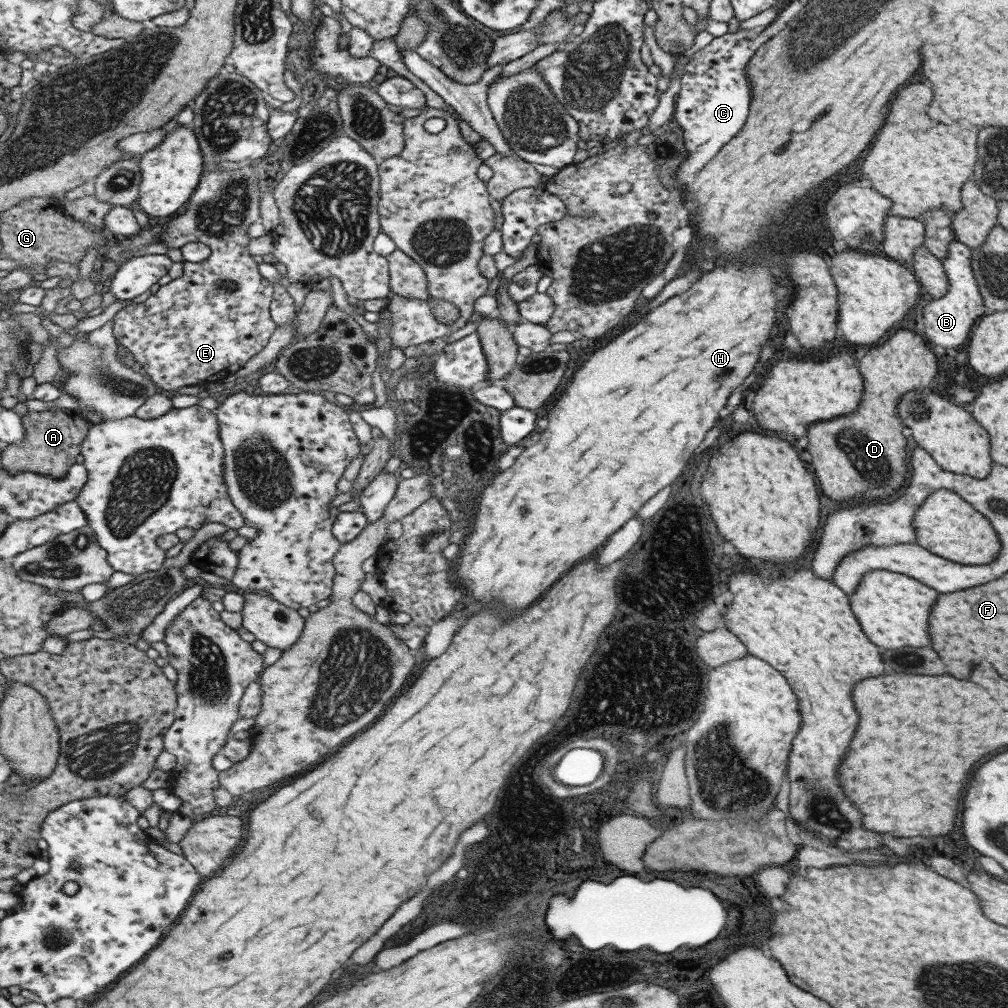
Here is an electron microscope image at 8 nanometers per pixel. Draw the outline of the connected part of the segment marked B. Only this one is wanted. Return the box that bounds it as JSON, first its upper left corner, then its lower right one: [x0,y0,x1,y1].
[922,239,986,348]

